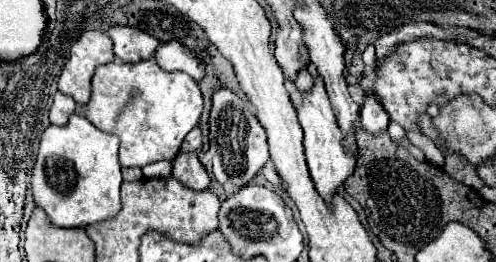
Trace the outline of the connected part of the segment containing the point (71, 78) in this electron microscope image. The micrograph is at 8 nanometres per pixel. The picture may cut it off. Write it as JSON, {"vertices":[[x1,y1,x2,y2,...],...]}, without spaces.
{"vertices":[[87,31,69,51,69,61,65,63,59,77,59,91,71,95,79,105,91,99,91,79,99,65,111,63,115,59,113,41,103,31]]}

